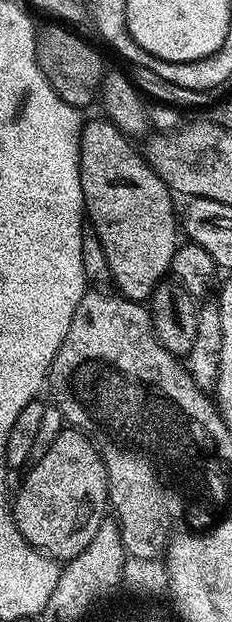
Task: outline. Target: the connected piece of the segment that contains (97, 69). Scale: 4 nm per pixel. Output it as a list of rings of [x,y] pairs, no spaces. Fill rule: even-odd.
[[[51,24],[43,31],[38,31],[37,37],[33,42],[33,49],[41,72],[45,80],[57,92],[57,96],[62,102],[68,102],[70,106],[84,108],[91,101],[98,99],[101,94],[101,87],[105,77],[103,62],[99,59],[99,54],[83,38],[78,38],[74,34],[74,29],[68,28],[63,24]]]

